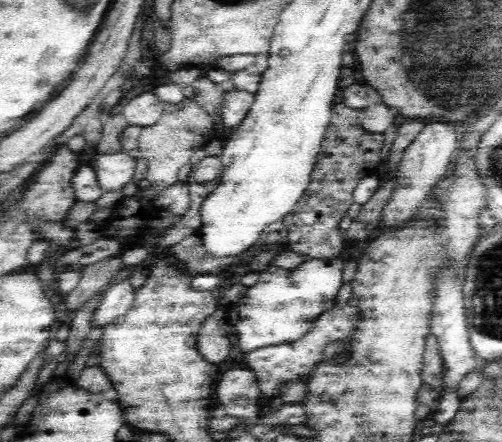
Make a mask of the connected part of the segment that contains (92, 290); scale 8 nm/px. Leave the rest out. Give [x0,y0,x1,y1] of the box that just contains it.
[62,256,122,322]

